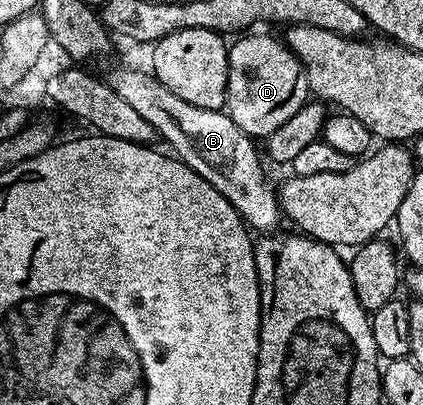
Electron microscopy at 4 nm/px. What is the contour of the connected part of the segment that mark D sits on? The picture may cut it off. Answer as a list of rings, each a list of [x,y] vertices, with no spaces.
[[[244,34],[228,50],[228,117],[253,138],[267,138],[309,103],[308,76],[283,39]]]

